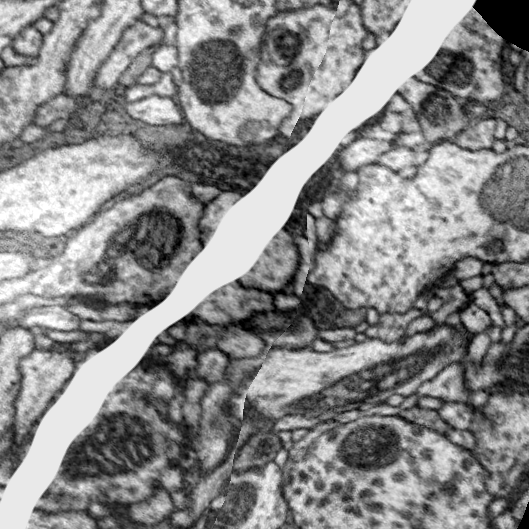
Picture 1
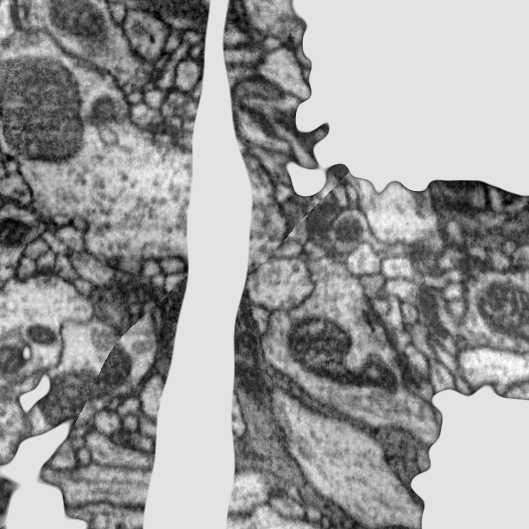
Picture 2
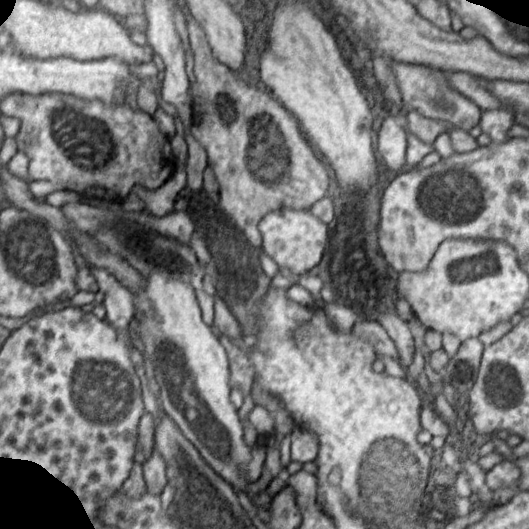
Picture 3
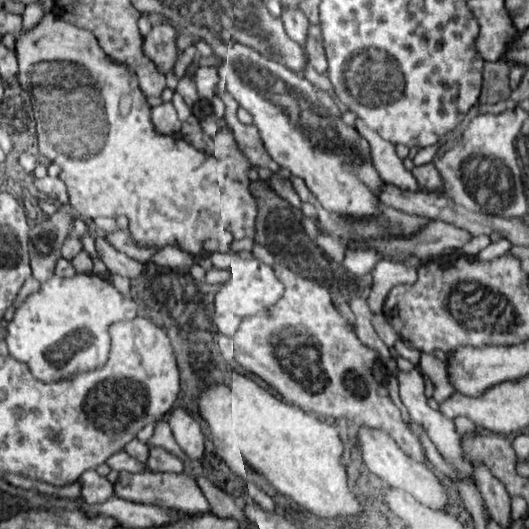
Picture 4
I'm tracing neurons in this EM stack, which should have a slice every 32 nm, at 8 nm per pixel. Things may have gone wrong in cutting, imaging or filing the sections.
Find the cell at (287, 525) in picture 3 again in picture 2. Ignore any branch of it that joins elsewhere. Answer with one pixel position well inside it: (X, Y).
(147, 34)

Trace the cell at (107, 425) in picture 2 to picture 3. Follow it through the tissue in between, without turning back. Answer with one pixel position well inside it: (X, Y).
(441, 145)

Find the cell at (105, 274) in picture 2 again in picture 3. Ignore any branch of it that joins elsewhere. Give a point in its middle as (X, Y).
(404, 344)

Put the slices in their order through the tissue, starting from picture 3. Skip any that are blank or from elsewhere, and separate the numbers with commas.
3, 4, 1, 2

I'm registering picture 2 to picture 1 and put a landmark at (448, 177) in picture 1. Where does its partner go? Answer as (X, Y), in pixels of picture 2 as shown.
(66, 191)

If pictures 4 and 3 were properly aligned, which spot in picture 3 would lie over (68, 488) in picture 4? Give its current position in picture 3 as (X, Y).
(523, 135)

